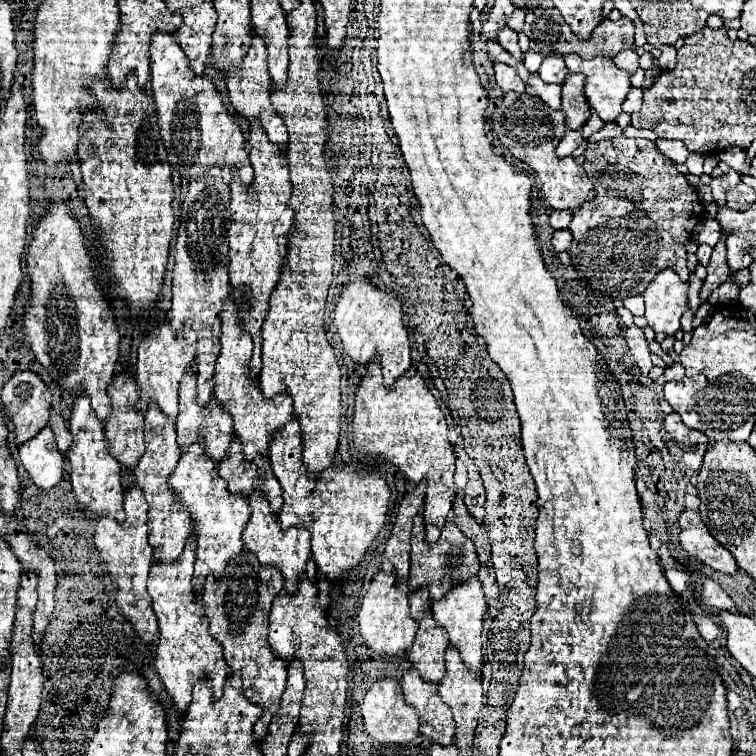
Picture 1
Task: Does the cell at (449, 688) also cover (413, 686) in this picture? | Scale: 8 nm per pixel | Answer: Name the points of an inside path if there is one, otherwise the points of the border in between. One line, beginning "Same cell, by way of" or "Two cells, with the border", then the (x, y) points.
Two cells, with the border (438, 684), (439, 694), (442, 696), (442, 699), (450, 706), (450, 709), (452, 710), (452, 715), (455, 721), (456, 735)

